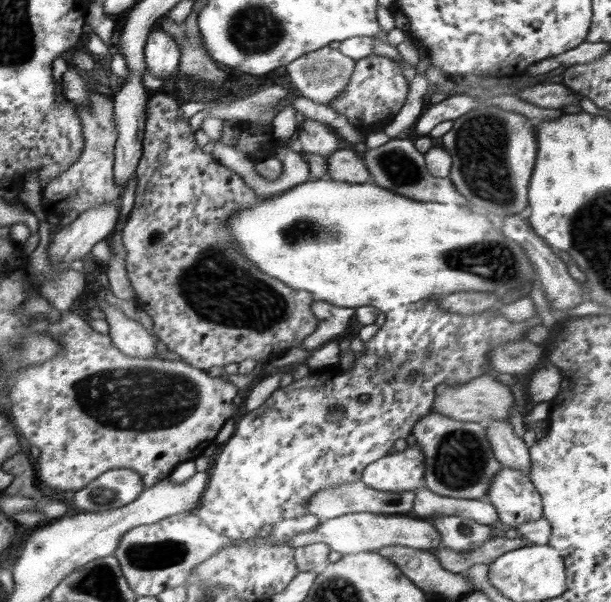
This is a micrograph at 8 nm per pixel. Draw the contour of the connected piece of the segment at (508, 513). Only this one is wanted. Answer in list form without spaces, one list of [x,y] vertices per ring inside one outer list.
[[[502,466],[495,474],[486,497],[495,506],[499,519],[509,526],[521,526],[543,517],[541,495],[529,475]]]

